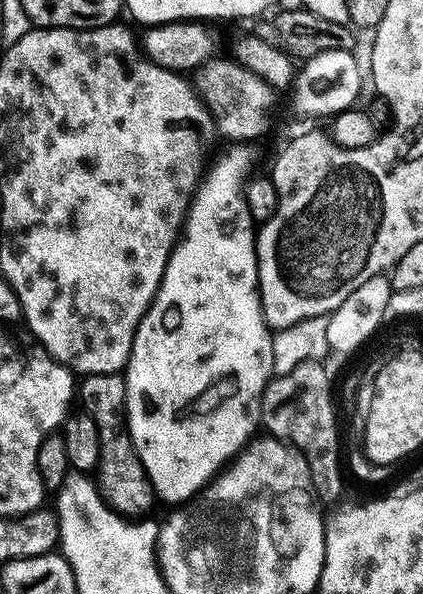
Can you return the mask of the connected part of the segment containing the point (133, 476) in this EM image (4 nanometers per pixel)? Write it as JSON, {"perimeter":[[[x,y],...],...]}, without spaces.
{"perimeter":[[[97,373],[82,376],[77,387],[77,399],[83,402],[82,410],[93,417],[99,430],[99,465],[97,490],[104,503],[124,517],[143,517],[148,514],[151,502],[157,496],[151,489],[147,474],[139,464],[131,434],[127,432],[127,380],[119,373]]]}

